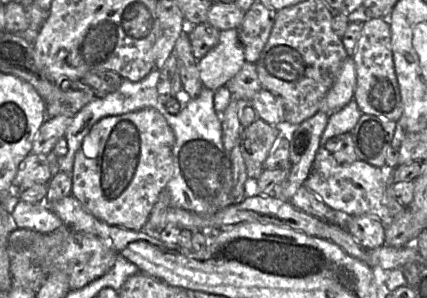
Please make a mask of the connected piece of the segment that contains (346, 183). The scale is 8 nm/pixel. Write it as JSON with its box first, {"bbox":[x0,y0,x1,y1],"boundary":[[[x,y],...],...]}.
{"bbox":[303,147,393,226],"boundary":[[[320,147],[310,174],[303,185],[317,194],[327,206],[336,212],[343,212],[349,216],[377,217],[388,226],[392,223],[393,217],[383,203],[383,197],[386,187],[392,179],[393,169],[390,168],[392,167],[376,167],[359,159],[351,164],[341,165],[337,163],[331,152]]]}

